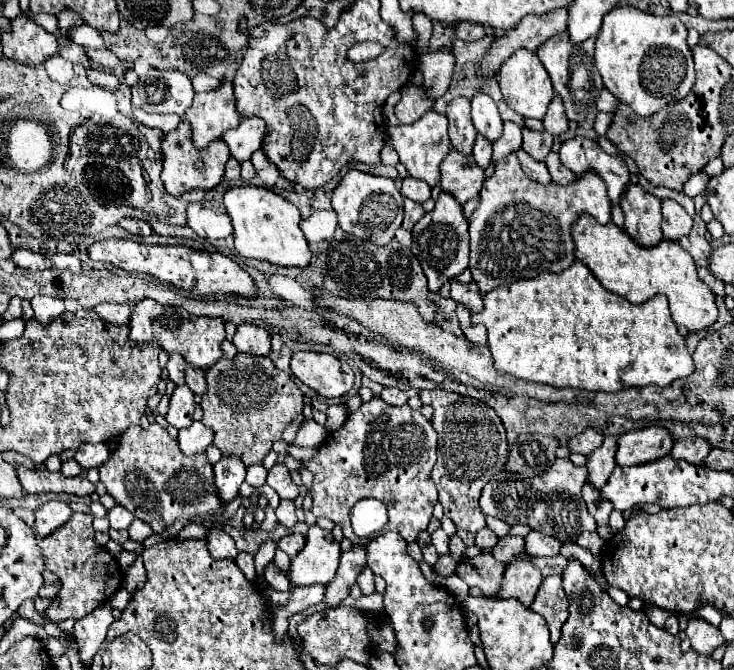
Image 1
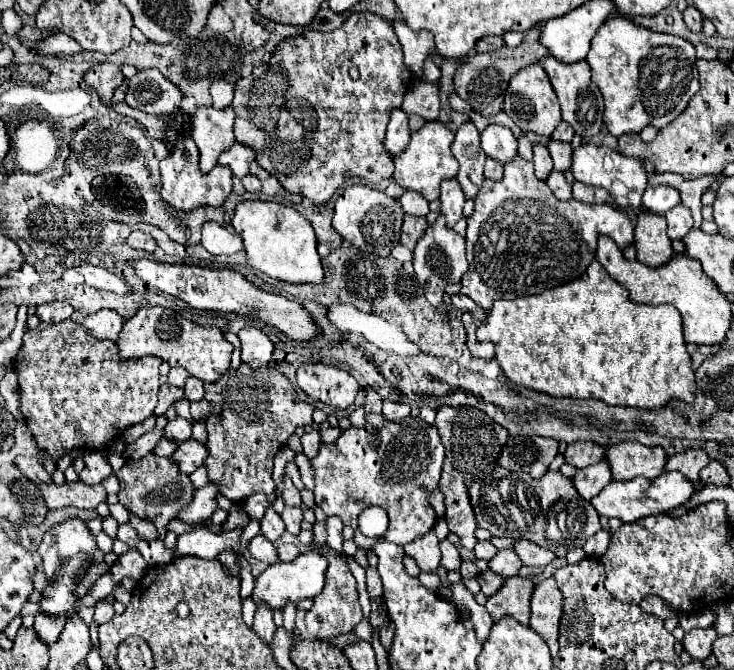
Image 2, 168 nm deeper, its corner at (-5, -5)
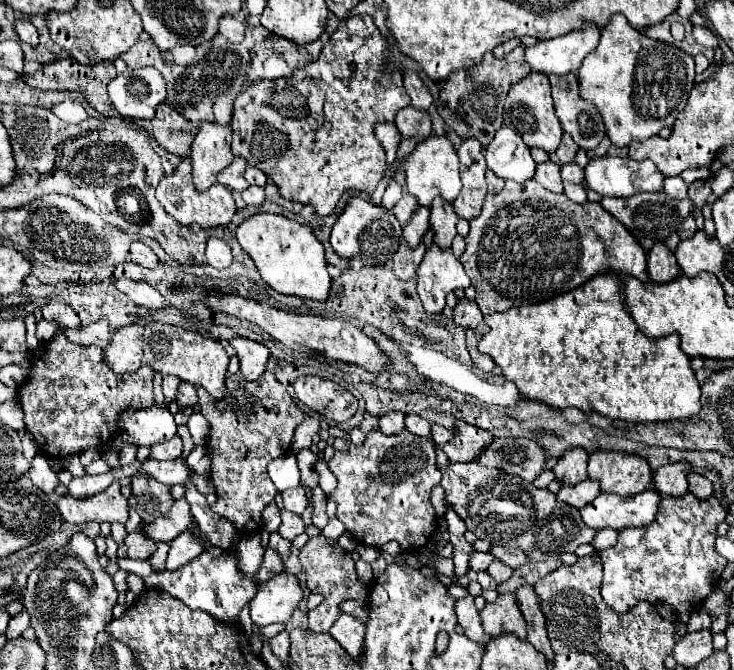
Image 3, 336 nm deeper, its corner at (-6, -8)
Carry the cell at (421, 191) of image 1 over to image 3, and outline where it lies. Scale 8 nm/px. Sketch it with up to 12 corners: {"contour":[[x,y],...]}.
{"contour":[[404,193],[392,213],[400,225],[412,219],[418,205],[416,197]]}

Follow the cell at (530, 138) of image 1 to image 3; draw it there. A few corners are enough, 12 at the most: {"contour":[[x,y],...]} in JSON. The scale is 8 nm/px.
{"contour":[[538,163],[534,179],[542,187],[562,193],[560,165]]}

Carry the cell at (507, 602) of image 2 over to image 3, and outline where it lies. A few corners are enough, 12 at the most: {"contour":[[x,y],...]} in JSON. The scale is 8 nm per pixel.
{"contour":[[514,593],[498,595],[480,611],[484,633],[526,639]]}

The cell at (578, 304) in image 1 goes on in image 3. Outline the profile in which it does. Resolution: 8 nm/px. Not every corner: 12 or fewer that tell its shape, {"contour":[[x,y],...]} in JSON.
{"contour":[[614,271],[486,315],[528,399],[634,423],[700,411],[678,335]]}

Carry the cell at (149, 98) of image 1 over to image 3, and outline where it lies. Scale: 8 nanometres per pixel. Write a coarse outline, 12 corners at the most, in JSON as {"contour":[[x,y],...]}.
{"contour":[[154,67],[108,85],[122,117],[150,119],[166,99]]}

